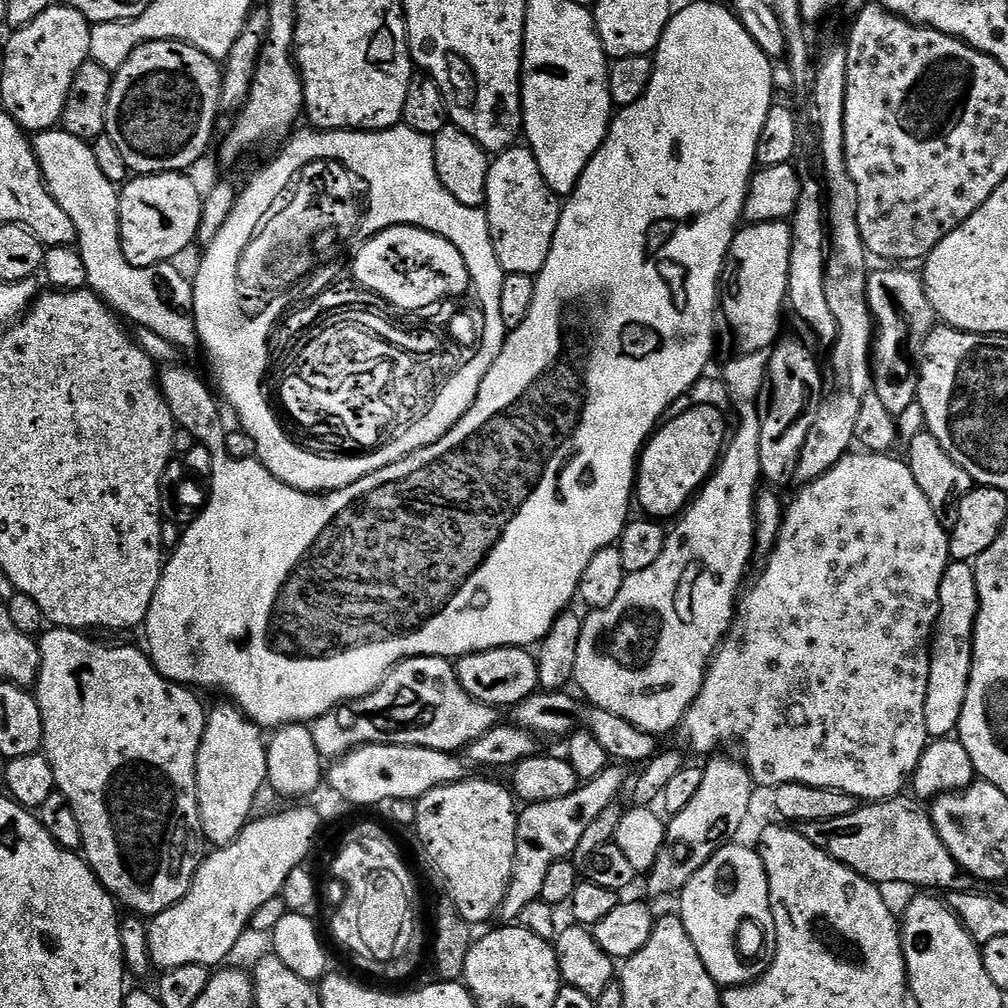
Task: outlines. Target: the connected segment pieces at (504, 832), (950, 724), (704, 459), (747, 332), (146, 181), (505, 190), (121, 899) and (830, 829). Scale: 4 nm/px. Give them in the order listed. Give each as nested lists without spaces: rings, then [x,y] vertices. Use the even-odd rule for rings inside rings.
[[[466,778],[450,786],[438,786],[430,790],[416,803],[414,832],[428,855],[428,860],[440,871],[444,884],[448,887],[447,899],[454,902],[458,914],[469,925],[484,924],[491,916],[499,913],[510,886],[512,871],[516,865],[516,818],[518,801],[507,787],[492,780],[472,780]]]
[[[968,562],[949,563],[946,574],[942,574],[940,587],[940,613],[936,615],[936,627],[930,645],[930,682],[926,686],[926,730],[929,737],[948,738],[959,729],[962,706],[966,702],[966,686],[970,680],[972,665],[972,635],[978,610],[978,588],[976,569]]]
[[[698,406],[665,419],[653,431],[638,457],[634,496],[652,518],[672,516],[685,511],[686,505],[704,487],[726,447],[724,415],[719,408]]]
[[[783,220],[748,224],[737,231],[732,239],[730,253],[730,272],[732,268],[732,296],[725,295],[722,300],[722,320],[732,327],[736,340],[740,343],[739,351],[759,352],[777,339],[776,327],[780,324],[780,307],[785,307],[788,298],[788,270],[790,268],[790,246],[792,229]]]
[[[158,172],[140,174],[129,179],[119,189],[120,197],[120,232],[122,254],[130,266],[152,267],[155,264],[175,261],[179,252],[184,252],[197,239],[200,231],[200,219],[204,209],[204,196],[196,189],[194,181],[184,172]]]
[[[513,146],[499,153],[488,165],[486,178],[486,198],[484,208],[488,214],[490,238],[494,242],[494,254],[498,254],[498,262],[506,274],[526,274],[537,276],[546,266],[546,258],[550,258],[550,250],[554,242],[554,234],[560,221],[561,201],[556,193],[546,186],[546,178],[542,178],[542,170],[538,170],[538,162],[532,149],[527,146]]]
[[[52,626],[39,637],[40,673],[34,685],[34,695],[42,710],[44,723],[42,752],[47,756],[54,770],[57,789],[64,795],[66,802],[70,802],[74,810],[74,818],[78,818],[78,826],[82,830],[82,855],[92,868],[92,873],[100,880],[103,888],[112,895],[117,905],[124,907],[125,904],[129,908],[127,910],[129,913],[141,918],[151,918],[174,906],[188,893],[192,880],[206,855],[206,841],[196,793],[196,755],[204,733],[206,708],[200,705],[199,698],[195,696],[197,693],[191,687],[167,680],[141,649],[140,653],[136,648],[111,648],[110,645],[99,644],[88,636],[91,635],[75,628]]]
[[[904,799],[868,802],[846,814],[846,818],[810,822],[803,825],[804,837],[873,884],[913,884],[916,890],[945,888],[948,894],[973,891],[973,877],[960,868],[950,850],[946,850],[942,838],[938,838],[938,830],[932,825],[931,815],[925,809],[923,812],[915,808],[920,806],[911,799]]]

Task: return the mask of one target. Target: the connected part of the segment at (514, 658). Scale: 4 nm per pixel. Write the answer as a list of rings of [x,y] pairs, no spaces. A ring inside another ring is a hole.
[[[524,646],[471,652],[469,656],[459,657],[455,661],[454,667],[462,690],[466,690],[466,694],[470,694],[470,698],[483,704],[489,704],[497,710],[511,709],[527,696],[535,696],[540,688],[536,657]]]

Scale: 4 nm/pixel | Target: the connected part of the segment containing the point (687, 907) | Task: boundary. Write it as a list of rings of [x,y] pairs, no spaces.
[[[729,842],[718,849],[714,855],[686,882],[686,886],[678,893],[680,909],[678,915],[686,926],[686,934],[690,934],[690,942],[694,942],[694,950],[698,950],[698,958],[702,958],[702,966],[721,986],[747,986],[763,976],[772,964],[772,955],[776,953],[776,927],[774,914],[770,906],[768,879],[762,866],[762,858],[755,847],[747,848],[740,842]]]

